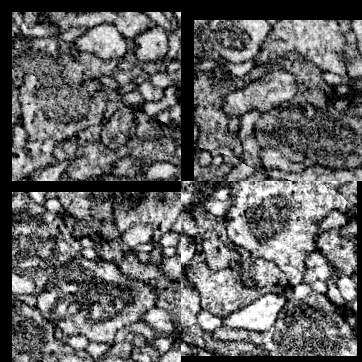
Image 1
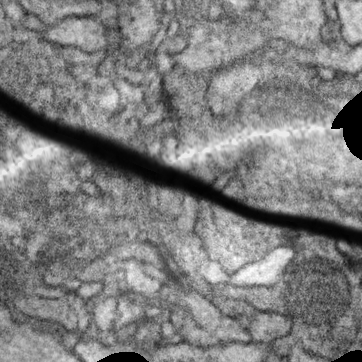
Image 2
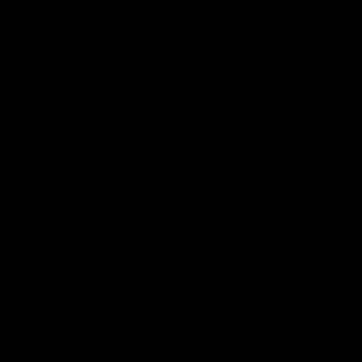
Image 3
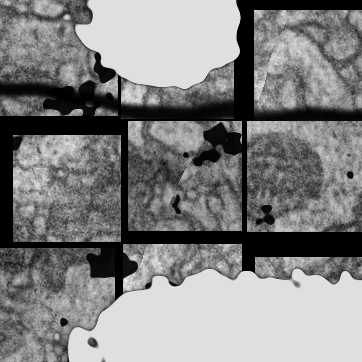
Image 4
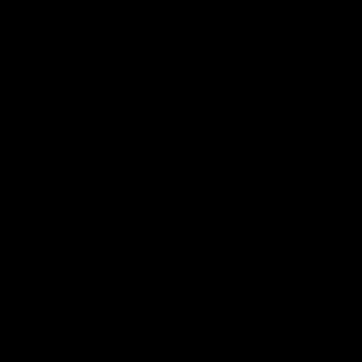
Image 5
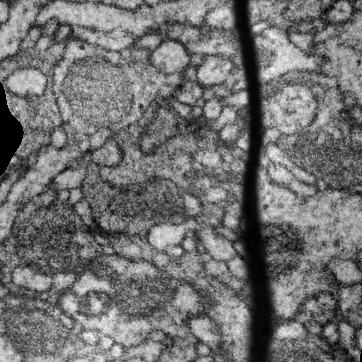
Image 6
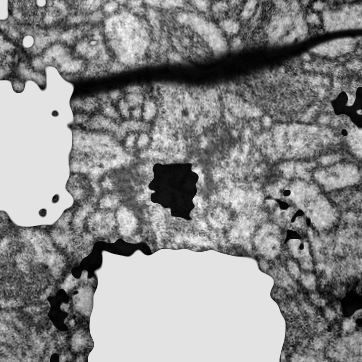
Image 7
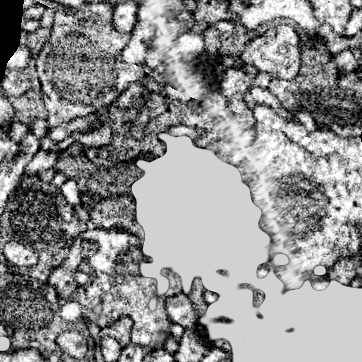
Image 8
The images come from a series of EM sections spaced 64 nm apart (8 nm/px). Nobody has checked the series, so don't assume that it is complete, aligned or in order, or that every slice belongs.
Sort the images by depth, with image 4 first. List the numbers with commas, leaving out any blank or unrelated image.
4, 8, 6, 1, 2, 7

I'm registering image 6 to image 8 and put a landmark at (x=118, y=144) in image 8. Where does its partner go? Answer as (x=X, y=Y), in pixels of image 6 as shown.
(x=136, y=169)

